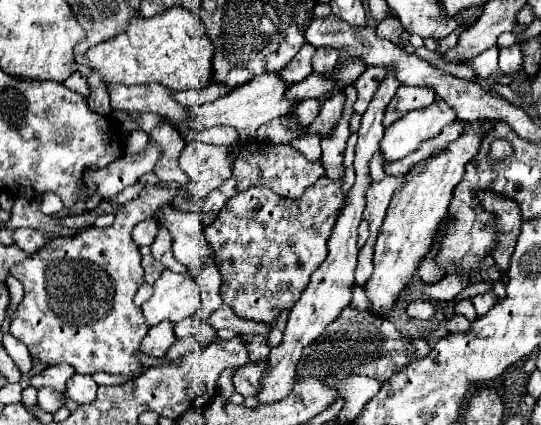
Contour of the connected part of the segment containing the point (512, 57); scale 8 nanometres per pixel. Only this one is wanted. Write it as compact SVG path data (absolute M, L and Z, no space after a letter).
M517 44L511 48L503 48L499 52L499 70L503 74L511 74L511 72L521 70L521 58L523 58L523 54Z

